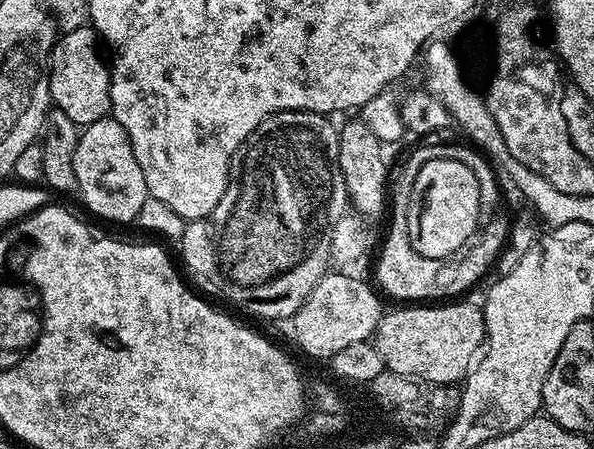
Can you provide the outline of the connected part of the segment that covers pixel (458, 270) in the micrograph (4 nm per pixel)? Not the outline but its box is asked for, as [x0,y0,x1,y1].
[376,215,503,305]

